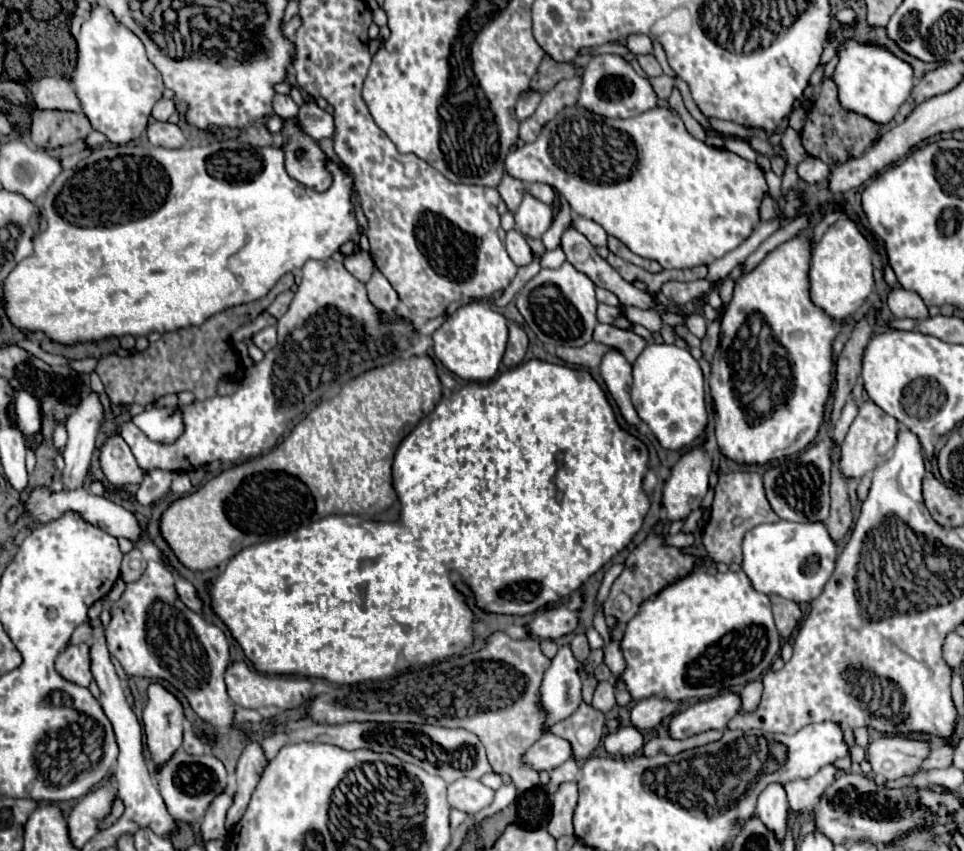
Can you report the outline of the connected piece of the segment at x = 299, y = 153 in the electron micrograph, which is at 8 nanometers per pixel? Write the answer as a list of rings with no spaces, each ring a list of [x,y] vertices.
[[[276,94],[274,96],[274,112],[284,118],[284,128],[282,128],[282,150],[284,150],[284,166],[286,166],[286,172],[298,180],[300,184],[316,190],[316,192],[326,192],[330,186],[332,186],[332,172],[328,170],[328,156],[322,152],[322,148],[318,146],[318,142],[314,138],[310,138],[302,128],[300,128],[300,122],[296,120],[298,118],[298,106],[296,102],[290,98],[290,96],[282,96],[282,94]]]

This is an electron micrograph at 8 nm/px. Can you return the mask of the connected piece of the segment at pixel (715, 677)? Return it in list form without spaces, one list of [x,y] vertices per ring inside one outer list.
[[[694,568],[688,576],[676,580],[654,598],[640,604],[638,614],[624,626],[620,650],[626,662],[620,680],[632,700],[658,696],[670,702],[684,702],[690,698],[712,698],[726,690],[740,690],[746,682],[758,680],[766,670],[770,670],[774,658],[778,658],[780,636],[774,626],[768,596],[756,592],[742,570],[706,574],[704,570]]]

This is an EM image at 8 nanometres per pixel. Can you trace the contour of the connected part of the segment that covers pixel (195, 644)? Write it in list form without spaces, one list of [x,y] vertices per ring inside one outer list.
[[[148,562],[140,580],[126,584],[122,596],[110,606],[106,640],[110,654],[130,676],[163,680],[180,688],[192,710],[216,730],[230,728],[234,704],[226,692],[224,672],[230,664],[224,632],[186,608],[172,588],[174,574],[162,562]]]

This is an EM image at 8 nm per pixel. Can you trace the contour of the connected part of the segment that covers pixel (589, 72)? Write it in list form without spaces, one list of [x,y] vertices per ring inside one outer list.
[[[600,54],[594,56],[582,76],[582,88],[580,88],[580,98],[578,106],[606,116],[606,118],[628,118],[642,114],[650,108],[656,108],[656,94],[646,78],[642,78],[628,62],[624,62],[616,54]]]

